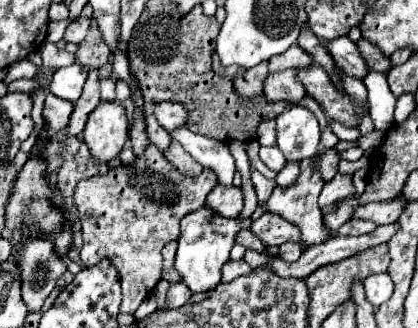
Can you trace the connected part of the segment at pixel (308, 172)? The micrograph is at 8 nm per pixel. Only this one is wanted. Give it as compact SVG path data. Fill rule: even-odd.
M326 125L324 131L322 131L318 155L308 163L308 167L304 167L304 169L300 171L298 179L296 179L290 187L276 187L274 193L272 193L272 197L268 199L268 203L266 203L266 205L258 205L258 209L254 211L252 219L258 219L258 217L264 213L264 209L266 209L268 213L278 213L278 215L282 215L284 219L288 219L290 223L298 225L300 231L302 231L302 239L304 239L306 245L316 245L316 243L328 241L328 239L330 239L330 231L326 231L326 227L324 227L324 223L322 223L322 211L320 211L320 207L318 207L318 195L320 195L320 191L322 191L322 187L324 187L324 179L322 179L322 175L318 175L316 159L318 159L320 155L324 155L328 149L332 149L336 143L338 143L338 137L336 137L336 135L332 133L332 129Z

